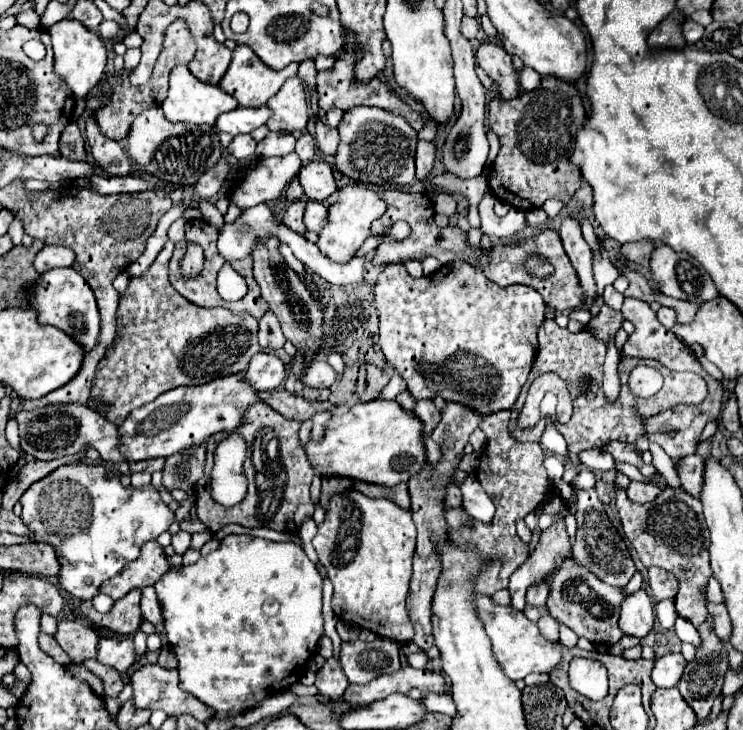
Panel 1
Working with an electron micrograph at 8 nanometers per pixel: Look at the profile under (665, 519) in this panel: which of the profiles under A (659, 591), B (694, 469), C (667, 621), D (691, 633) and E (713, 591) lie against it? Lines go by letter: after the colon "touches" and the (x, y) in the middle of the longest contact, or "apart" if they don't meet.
A: touches (672, 573)
B: touches (690, 493)
C: touches (675, 606)
D: touches (688, 621)
E: touches (707, 583)

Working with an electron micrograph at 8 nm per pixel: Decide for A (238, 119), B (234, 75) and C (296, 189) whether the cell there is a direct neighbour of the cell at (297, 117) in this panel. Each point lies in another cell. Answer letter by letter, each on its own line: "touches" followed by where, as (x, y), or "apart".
A: touches (271, 113)
B: touches (280, 88)
C: apart

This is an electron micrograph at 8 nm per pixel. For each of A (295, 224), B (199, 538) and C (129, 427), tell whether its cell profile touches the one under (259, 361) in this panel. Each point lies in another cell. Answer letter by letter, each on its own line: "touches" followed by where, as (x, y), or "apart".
A: apart
B: apart
C: touches (247, 384)

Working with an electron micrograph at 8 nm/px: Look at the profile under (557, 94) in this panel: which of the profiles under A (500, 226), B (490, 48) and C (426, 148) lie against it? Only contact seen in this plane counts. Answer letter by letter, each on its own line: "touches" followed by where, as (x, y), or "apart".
A: touches (518, 209)
B: touches (506, 98)
C: apart

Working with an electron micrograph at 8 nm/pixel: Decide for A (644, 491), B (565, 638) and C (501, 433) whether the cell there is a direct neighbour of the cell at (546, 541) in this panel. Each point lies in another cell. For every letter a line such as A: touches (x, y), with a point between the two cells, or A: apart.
A: apart
B: apart
C: touches (516, 570)

